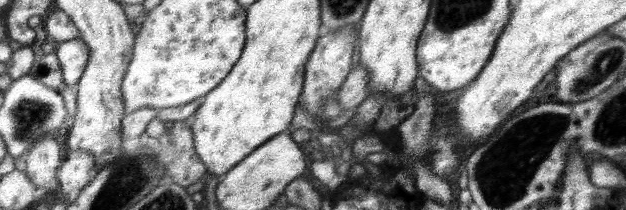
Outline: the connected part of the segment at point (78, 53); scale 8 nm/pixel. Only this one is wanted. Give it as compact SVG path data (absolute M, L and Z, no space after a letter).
M80 38L60 42L55 50L55 55L61 66L63 84L73 86L79 83L81 76L84 75L83 69L87 63L87 57L91 50L88 45Z

